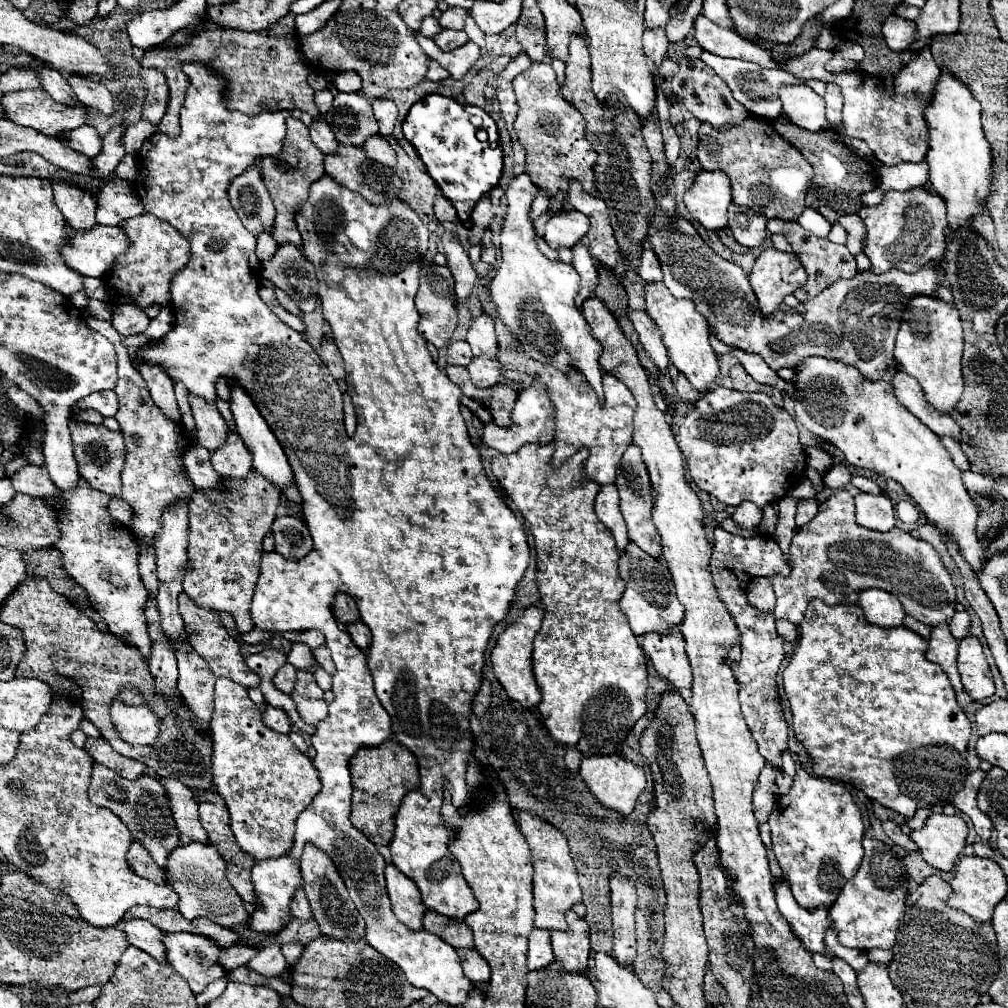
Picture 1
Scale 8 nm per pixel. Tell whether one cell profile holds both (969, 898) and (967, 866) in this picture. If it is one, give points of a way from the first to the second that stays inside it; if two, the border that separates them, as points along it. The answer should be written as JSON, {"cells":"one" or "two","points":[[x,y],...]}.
{"cells":"one","points":[[965,882]]}

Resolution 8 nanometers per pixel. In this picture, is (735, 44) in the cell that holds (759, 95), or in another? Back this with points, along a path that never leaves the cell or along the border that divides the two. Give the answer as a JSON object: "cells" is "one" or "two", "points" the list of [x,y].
{"cells":"two","points":[[704,50],[719,57],[753,62],[769,69],[778,68]]}

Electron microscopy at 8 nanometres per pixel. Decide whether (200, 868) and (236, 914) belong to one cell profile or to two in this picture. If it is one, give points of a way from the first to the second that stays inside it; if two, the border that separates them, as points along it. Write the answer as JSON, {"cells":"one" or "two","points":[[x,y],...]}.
{"cells":"one","points":[[217,896]]}

